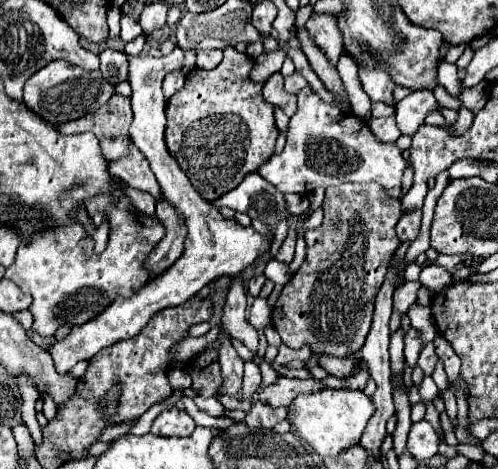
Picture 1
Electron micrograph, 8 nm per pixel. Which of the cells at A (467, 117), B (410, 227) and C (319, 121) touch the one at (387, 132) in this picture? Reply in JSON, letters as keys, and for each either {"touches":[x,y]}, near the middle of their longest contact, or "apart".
{"A":"apart","B":"apart","C":{"touches":[376,137]}}

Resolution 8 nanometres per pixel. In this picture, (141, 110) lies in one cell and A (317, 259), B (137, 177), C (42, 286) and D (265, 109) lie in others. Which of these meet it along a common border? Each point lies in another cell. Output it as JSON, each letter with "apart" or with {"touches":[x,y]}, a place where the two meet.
{"A":"apart","B":{"touches":[150,169]},"C":{"touches":[110,304]},"D":{"touches":[178,163]}}

